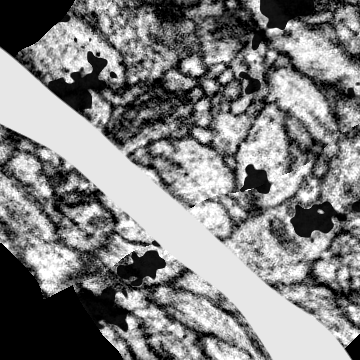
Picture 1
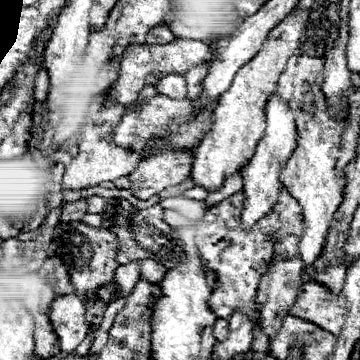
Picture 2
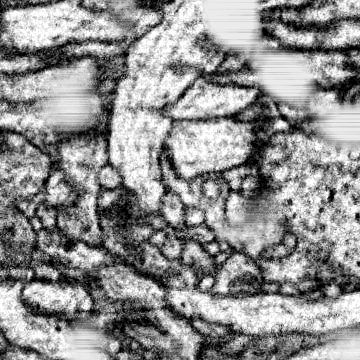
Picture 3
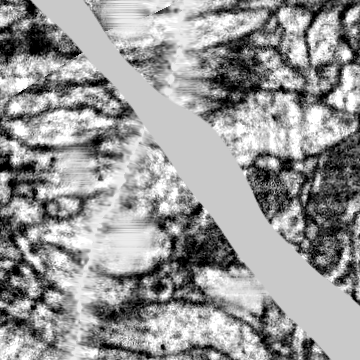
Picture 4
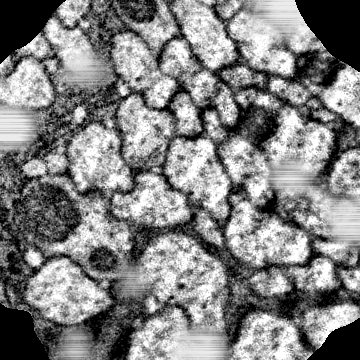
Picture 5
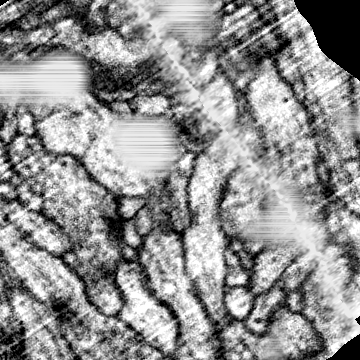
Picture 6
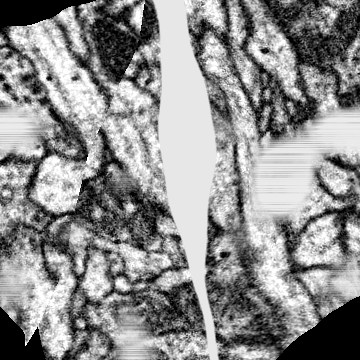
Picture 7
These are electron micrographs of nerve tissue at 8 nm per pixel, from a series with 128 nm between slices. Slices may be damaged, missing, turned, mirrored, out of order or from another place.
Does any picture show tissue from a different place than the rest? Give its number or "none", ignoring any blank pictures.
5

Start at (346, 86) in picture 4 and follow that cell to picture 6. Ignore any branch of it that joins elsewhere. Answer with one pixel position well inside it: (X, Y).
(25, 118)

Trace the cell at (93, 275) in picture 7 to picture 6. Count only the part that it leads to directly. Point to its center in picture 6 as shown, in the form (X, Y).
(205, 241)

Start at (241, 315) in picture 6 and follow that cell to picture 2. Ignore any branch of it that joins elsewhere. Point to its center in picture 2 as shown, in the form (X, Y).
(193, 76)

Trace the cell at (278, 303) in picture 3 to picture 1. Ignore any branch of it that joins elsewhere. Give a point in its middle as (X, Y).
(322, 59)

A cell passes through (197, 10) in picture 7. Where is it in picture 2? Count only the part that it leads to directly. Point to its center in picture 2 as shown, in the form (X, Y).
(260, 178)

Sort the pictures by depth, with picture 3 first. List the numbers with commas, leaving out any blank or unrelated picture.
3, 1, 2, 6, 4, 7

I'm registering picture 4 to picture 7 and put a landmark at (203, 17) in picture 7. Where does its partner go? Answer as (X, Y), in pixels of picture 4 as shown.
(48, 131)

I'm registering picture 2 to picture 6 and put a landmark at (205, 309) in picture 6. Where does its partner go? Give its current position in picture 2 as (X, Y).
(230, 74)

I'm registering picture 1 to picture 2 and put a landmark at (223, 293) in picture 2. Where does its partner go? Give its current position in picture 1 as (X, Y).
(103, 124)

